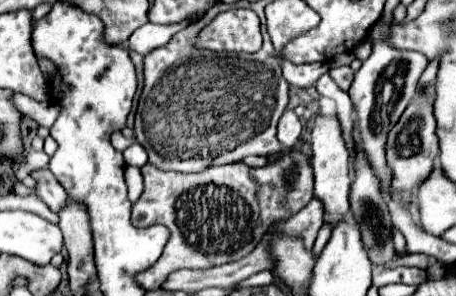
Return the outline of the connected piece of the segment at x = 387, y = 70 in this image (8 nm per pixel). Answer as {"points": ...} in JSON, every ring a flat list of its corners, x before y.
{"points":[[374,43,372,55,362,63,360,71,356,73,348,89,348,95,352,99,354,113,356,113,354,131,360,137,362,153,366,155,372,171,380,179,380,187,386,199,390,197,390,181,392,181,392,169,386,163,386,137,390,129,396,125,396,121,400,119,406,105,416,95,414,91,418,87,418,79,426,69,426,65,428,65,428,59,422,53,398,51,388,43]]}

